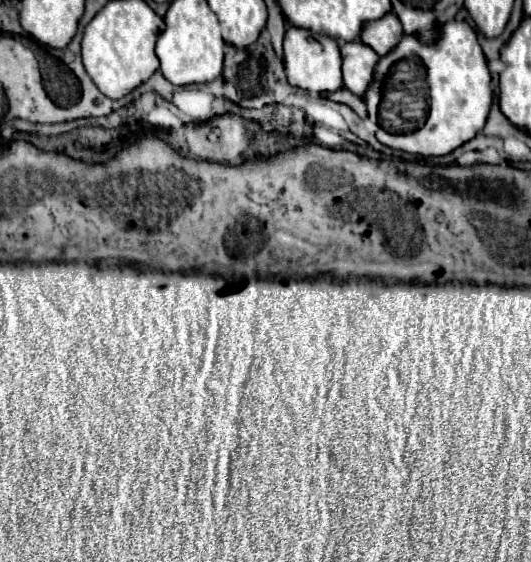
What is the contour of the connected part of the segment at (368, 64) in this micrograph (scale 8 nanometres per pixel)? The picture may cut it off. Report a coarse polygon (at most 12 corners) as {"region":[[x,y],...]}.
{"region":[[361,41],[341,45],[343,83],[363,97],[379,55]]}

